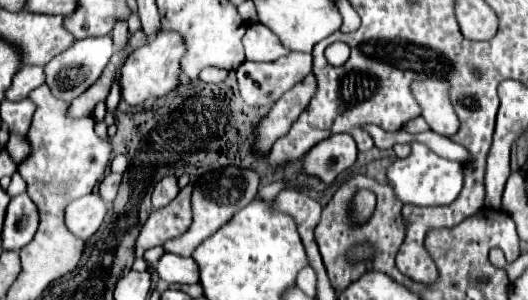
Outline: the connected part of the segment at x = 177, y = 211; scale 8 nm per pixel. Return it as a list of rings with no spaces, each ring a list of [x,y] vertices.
[[[189,182],[185,188],[181,188],[179,196],[167,204],[165,208],[151,210],[147,222],[143,224],[137,242],[135,242],[135,256],[143,256],[145,250],[153,246],[163,246],[167,240],[173,240],[187,232],[187,228],[193,222],[191,212],[191,192],[195,182]]]

